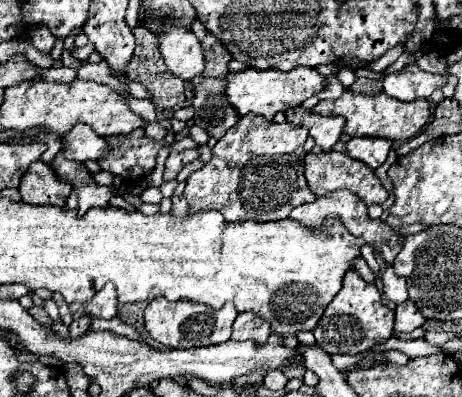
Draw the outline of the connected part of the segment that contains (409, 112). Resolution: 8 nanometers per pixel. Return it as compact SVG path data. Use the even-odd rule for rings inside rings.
M344 90L338 100L322 100L316 108L316 114L322 116L342 116L346 120L344 132L348 136L374 136L374 138L388 138L388 140L410 140L430 122L432 118L432 102L430 100L414 100L414 102L400 102L388 98L384 92L376 96L354 94Z

